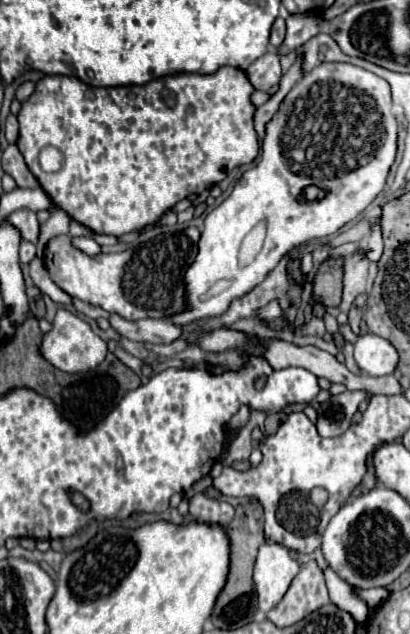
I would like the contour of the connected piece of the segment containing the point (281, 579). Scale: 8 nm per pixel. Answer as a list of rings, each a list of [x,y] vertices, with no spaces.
[[[277,543],[259,547],[253,567],[253,583],[261,613],[267,613],[281,601],[297,573],[299,563],[289,555],[289,549]]]

